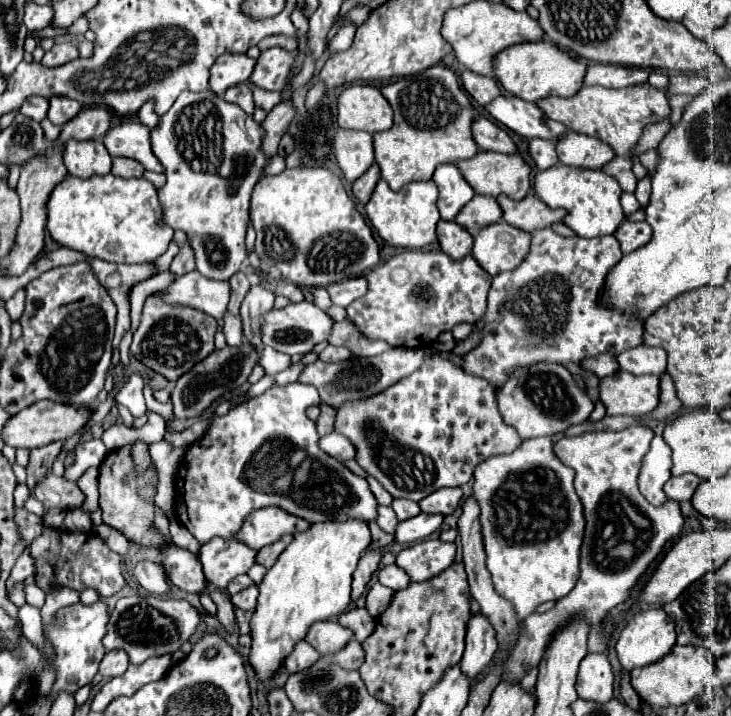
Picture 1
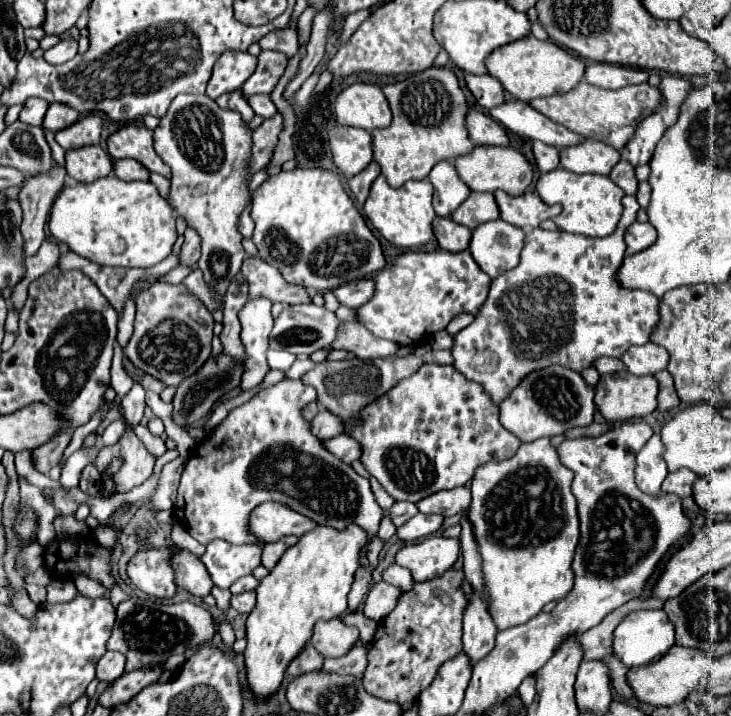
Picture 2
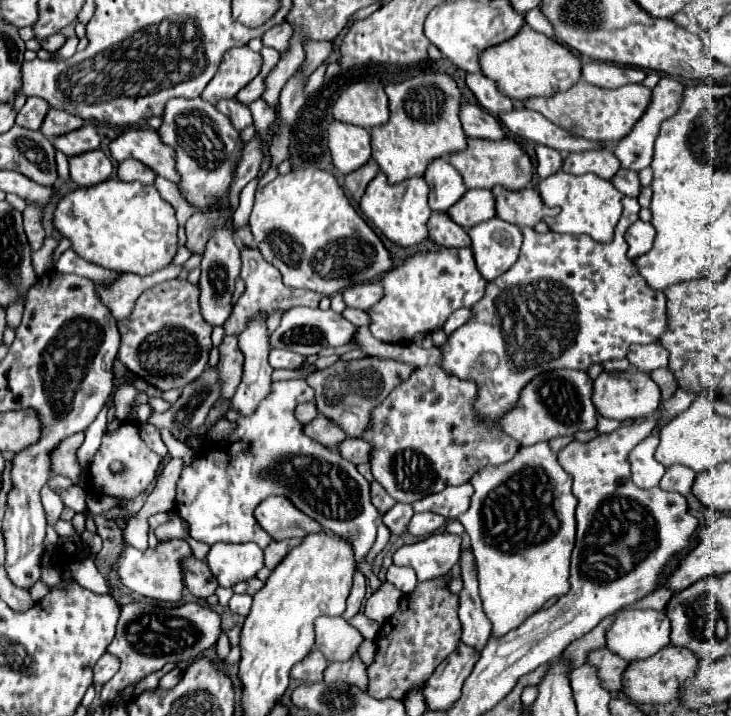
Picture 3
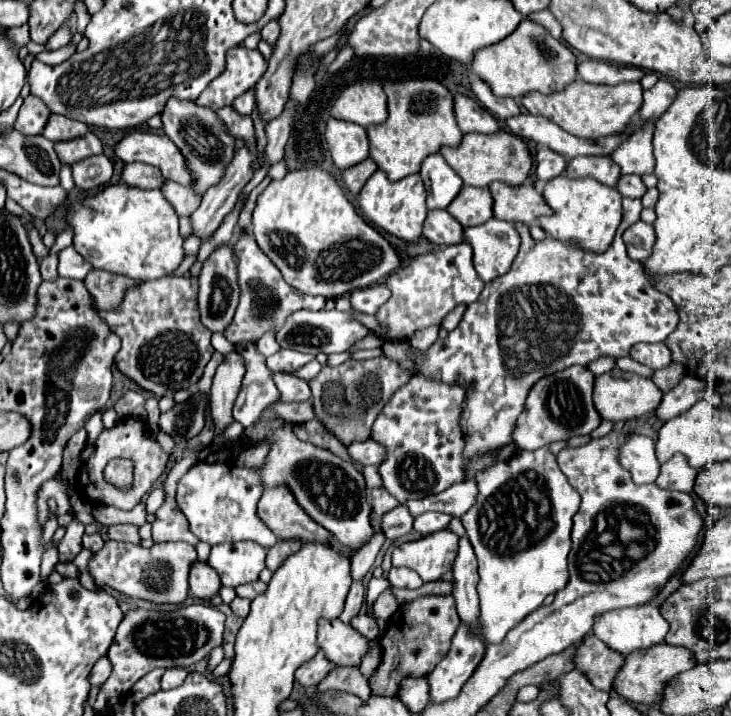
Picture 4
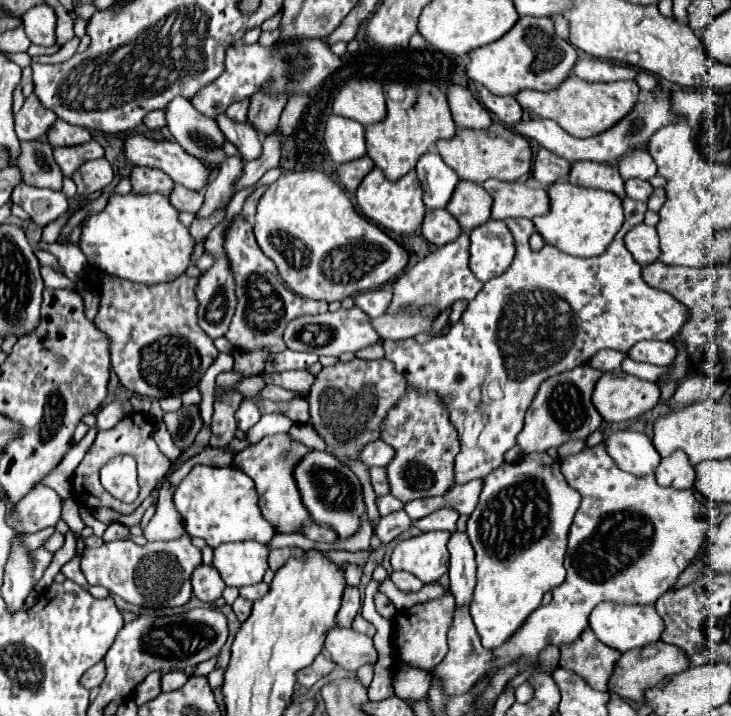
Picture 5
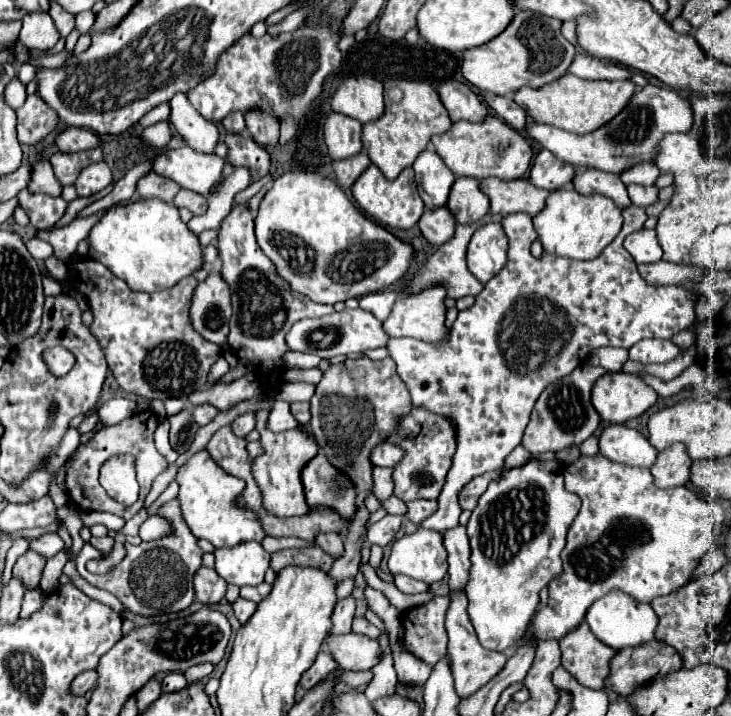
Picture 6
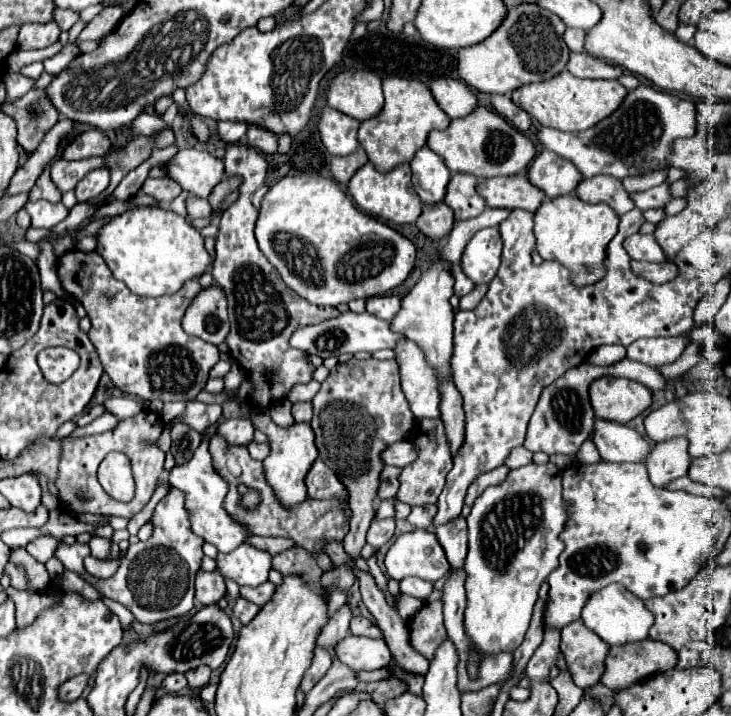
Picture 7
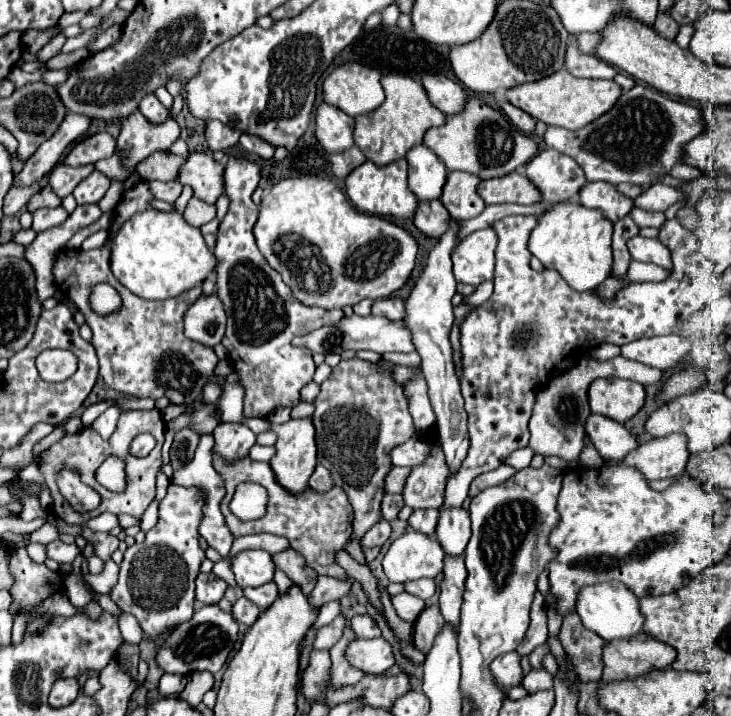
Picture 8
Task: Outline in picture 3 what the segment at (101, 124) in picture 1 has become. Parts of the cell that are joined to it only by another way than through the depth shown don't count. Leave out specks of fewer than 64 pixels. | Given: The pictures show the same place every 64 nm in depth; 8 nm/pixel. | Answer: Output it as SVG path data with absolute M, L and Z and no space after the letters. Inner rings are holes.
M84 122L82 128L78 128L74 132L68 132L66 136L56 136L52 140L52 144L54 144L54 148L62 150L66 156L76 156L80 152L100 148L100 136L96 132L94 122Z

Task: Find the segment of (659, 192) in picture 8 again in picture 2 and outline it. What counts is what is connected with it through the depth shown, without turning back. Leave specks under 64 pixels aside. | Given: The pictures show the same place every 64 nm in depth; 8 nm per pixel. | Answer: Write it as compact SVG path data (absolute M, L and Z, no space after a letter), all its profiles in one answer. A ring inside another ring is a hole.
M620 160L608 174L626 194L636 194L638 190L638 180L634 176L634 166L626 160Z

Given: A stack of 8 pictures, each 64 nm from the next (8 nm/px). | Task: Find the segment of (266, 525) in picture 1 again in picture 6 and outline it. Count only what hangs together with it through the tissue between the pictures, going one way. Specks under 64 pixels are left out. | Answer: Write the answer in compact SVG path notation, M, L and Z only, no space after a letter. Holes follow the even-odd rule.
M258 410L256 418L256 430L260 432L260 444L262 444L262 454L258 458L252 460L252 474L254 480L258 482L260 490L262 490L262 506L278 516L278 518L292 518L292 516L300 516L308 512L308 504L304 500L304 488L300 482L300 470L304 468L304 464L316 456L318 446L314 442L314 438L310 438L304 430L286 430L286 432L270 432L264 428L268 412L266 410ZM328 532L328 534L318 534L316 536L316 542L326 550L326 552L330 552L332 556L336 556L336 558L340 558L342 556L342 552L344 552L344 544L342 544L342 538L336 534L336 532Z

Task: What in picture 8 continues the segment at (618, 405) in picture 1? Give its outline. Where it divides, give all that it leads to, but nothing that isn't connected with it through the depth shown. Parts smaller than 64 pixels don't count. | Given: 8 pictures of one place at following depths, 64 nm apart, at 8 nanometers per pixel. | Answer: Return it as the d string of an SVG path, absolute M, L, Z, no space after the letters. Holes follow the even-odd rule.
M598 378L588 390L590 408L594 414L616 422L630 420L646 402L644 386L622 378Z

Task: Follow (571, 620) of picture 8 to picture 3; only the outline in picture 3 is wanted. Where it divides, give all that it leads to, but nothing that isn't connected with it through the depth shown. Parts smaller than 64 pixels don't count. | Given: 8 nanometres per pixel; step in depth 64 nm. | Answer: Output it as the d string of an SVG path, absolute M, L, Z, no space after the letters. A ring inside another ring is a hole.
M608 648L596 650L594 654L588 656L588 662L598 668L598 676L602 680L602 686L608 692L620 692L622 690L622 672L626 670L628 664L618 654L610 652Z

